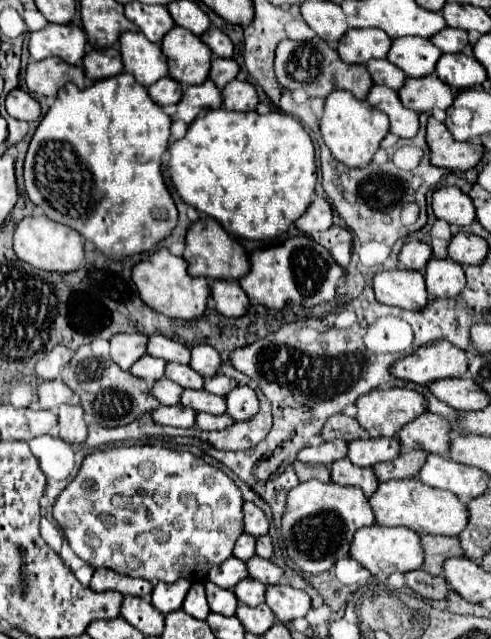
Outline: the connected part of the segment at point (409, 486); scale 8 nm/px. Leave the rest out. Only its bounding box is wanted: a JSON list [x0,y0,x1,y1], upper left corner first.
[370,478,468,536]

